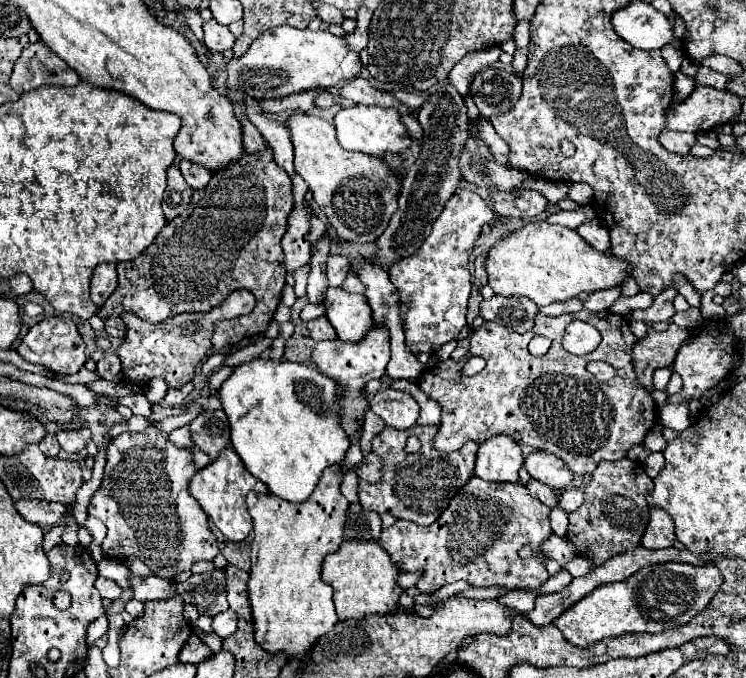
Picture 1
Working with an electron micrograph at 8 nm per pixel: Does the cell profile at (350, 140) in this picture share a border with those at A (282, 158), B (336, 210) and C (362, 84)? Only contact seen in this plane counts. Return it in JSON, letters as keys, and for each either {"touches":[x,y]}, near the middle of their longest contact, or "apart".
{"A":"apart","B":{"touches":[351,150]},"C":{"touches":[380,106]}}

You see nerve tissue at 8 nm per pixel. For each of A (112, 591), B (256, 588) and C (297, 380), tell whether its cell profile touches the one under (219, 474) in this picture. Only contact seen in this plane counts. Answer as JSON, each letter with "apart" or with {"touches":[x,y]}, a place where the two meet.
{"A":"apart","B":{"touches":[247,505]},"C":{"touches":[247,469]}}

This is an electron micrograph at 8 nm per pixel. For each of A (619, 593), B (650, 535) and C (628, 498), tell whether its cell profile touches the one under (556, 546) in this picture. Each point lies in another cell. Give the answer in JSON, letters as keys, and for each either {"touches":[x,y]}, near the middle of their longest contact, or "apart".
{"A":"apart","B":"apart","C":{"touches":[573,543]}}

